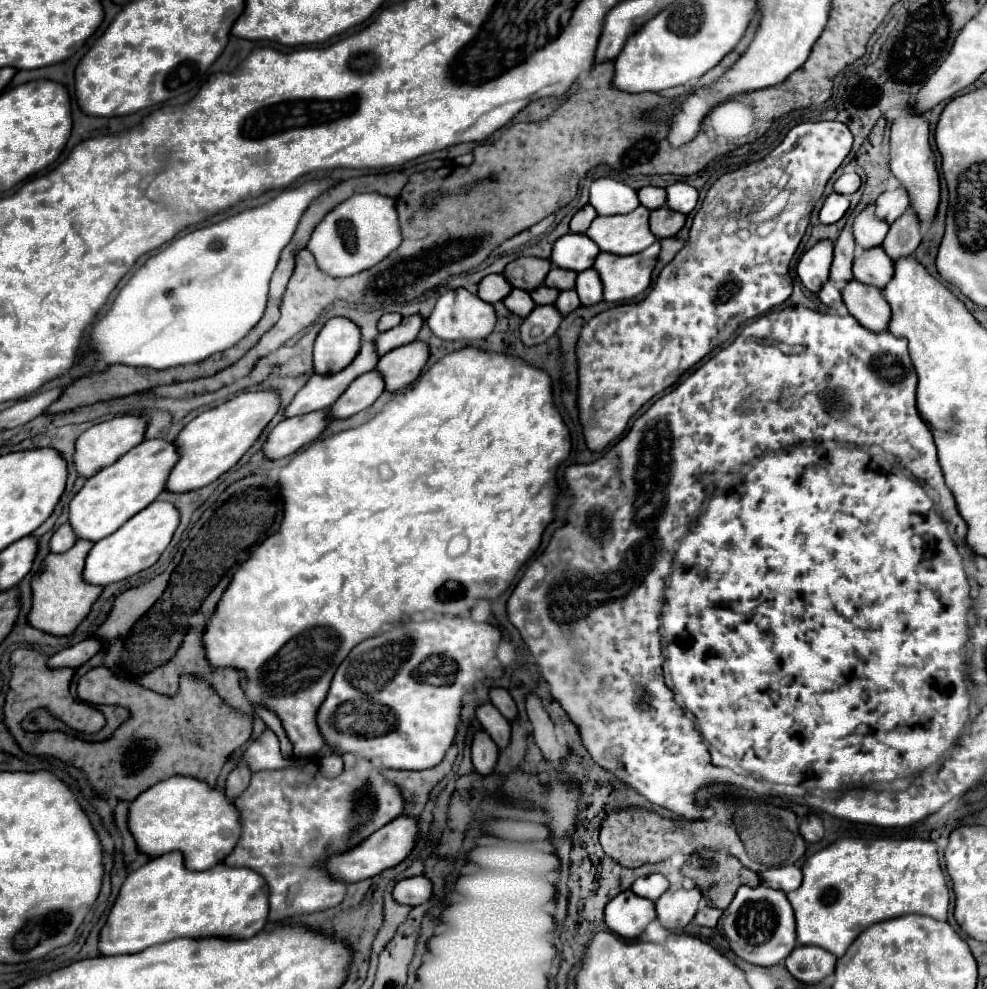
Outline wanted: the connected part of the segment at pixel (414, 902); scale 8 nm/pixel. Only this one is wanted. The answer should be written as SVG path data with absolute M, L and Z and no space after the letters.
M425 875L403 879L395 885L393 897L403 905L411 905L411 907L423 905L433 897L433 883Z

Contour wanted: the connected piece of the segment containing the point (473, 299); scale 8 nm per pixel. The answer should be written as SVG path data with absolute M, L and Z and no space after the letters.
M459 287L459 289L449 289L445 295L441 295L435 303L433 313L427 319L427 325L431 327L431 331L445 339L445 341L469 341L469 339L485 339L493 327L495 327L495 309L491 303L485 303L483 299L479 299L477 295L469 293L467 289Z

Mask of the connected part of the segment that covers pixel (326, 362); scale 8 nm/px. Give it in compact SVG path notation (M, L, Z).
M347 317L329 319L315 341L315 373L335 373L347 367L361 347L361 329Z

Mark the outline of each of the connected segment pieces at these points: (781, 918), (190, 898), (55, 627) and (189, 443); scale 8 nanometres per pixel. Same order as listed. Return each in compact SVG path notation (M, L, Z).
M739 887L735 899L723 913L723 933L735 951L743 961L759 965L759 967L771 967L783 961L793 947L795 941L795 917L791 911L791 903L787 903L787 897L783 891L775 891L769 887Z
M171 851L151 859L125 879L107 923L101 929L99 949L103 955L123 955L139 953L151 945L165 943L175 937L253 937L265 927L267 915L269 887L259 873L245 867L227 867L225 863L197 873L185 867L185 859L179 851Z
M79 539L69 551L49 553L45 557L43 575L47 575L47 577L41 577L41 571L39 571L31 581L33 607L31 607L31 613L27 619L35 629L41 629L41 631L47 631L53 635L69 635L87 619L93 603L103 593L103 587L91 585L83 579L85 559L87 559L87 553L91 551L91 547L93 547L93 541Z
M267 389L255 393L241 393L225 401L223 405L213 407L195 417L175 439L181 459L175 465L175 471L171 471L167 489L173 493L185 493L205 487L217 477L221 477L253 447L261 431L277 415L279 407L281 407L281 393L277 389Z

